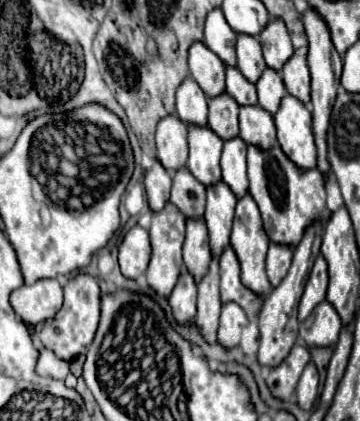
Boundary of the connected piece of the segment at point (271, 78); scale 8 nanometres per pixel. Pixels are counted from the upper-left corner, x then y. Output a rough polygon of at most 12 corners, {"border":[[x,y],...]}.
{"border":[[266,66],[258,88],[258,104],[276,114],[286,94],[280,74]]}

